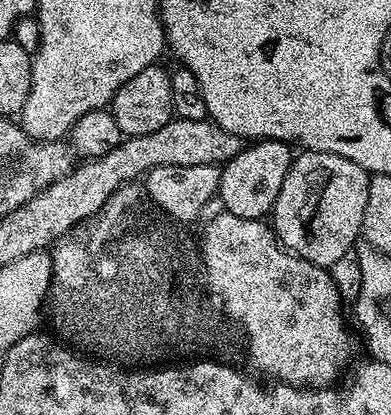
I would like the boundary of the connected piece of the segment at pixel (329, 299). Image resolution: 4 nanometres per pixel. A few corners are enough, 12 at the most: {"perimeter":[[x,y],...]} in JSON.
{"perimeter":[[266,219],[204,226],[205,284],[254,371],[334,385],[352,360],[330,271]]}

